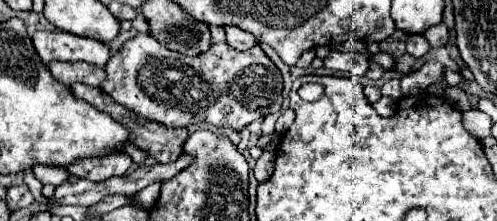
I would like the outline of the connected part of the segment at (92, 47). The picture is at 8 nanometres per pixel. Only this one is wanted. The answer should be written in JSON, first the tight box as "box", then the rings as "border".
{"box":[31,30,111,68],"border":[[[61,30],[37,32],[31,36],[31,40],[45,66],[55,60],[61,62],[85,60],[89,64],[103,68],[105,62],[111,58],[107,44],[97,42],[93,38],[81,38],[69,32],[61,32]]]}

